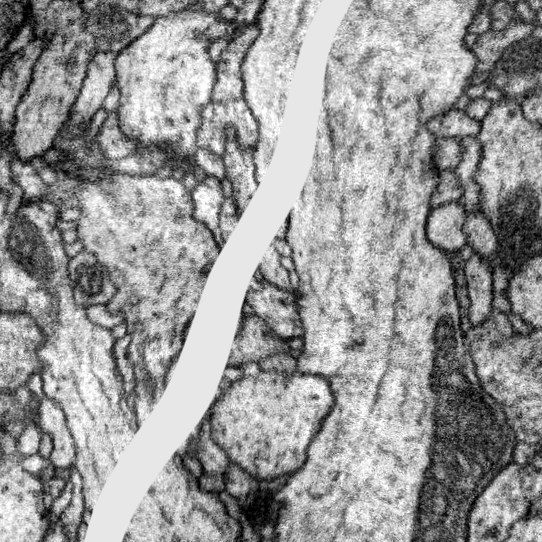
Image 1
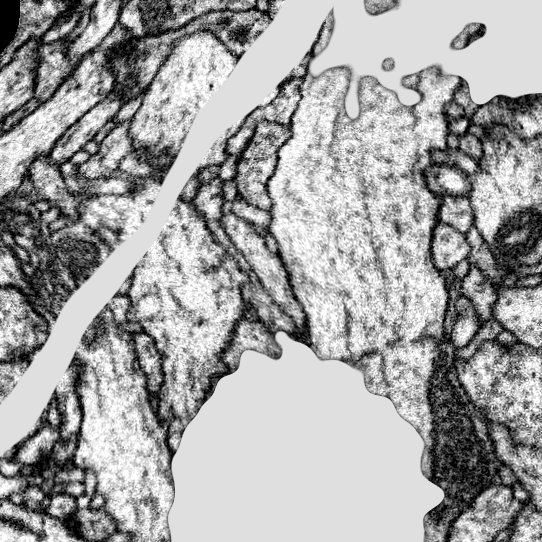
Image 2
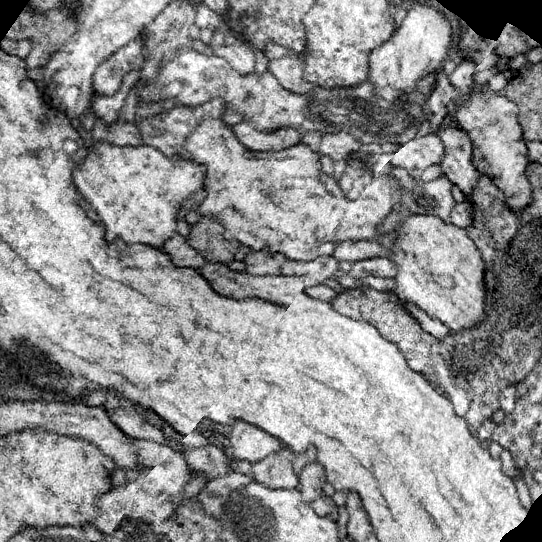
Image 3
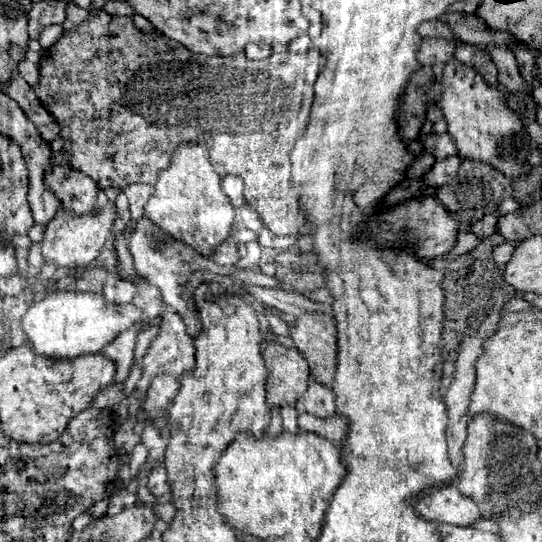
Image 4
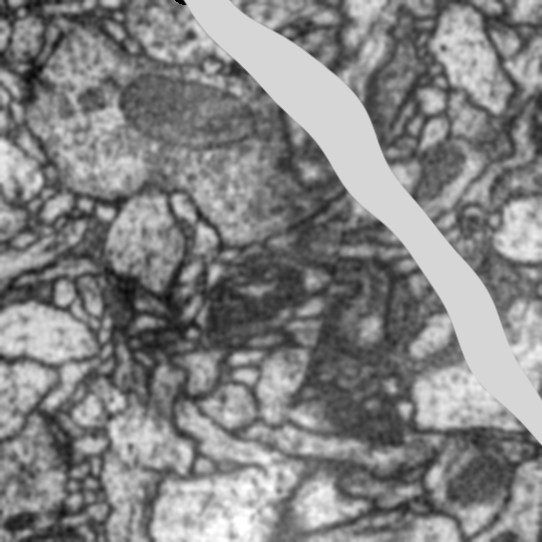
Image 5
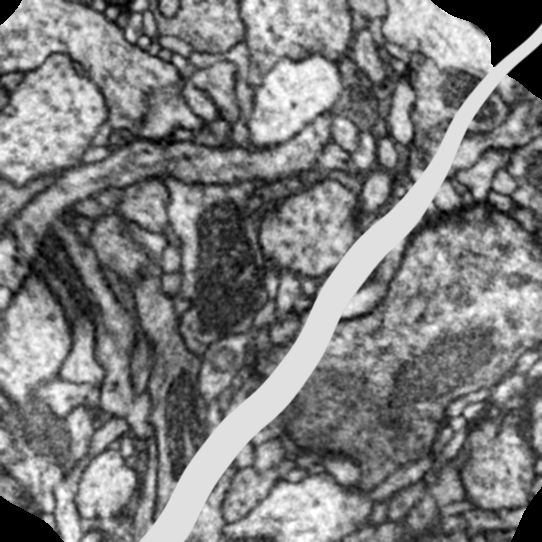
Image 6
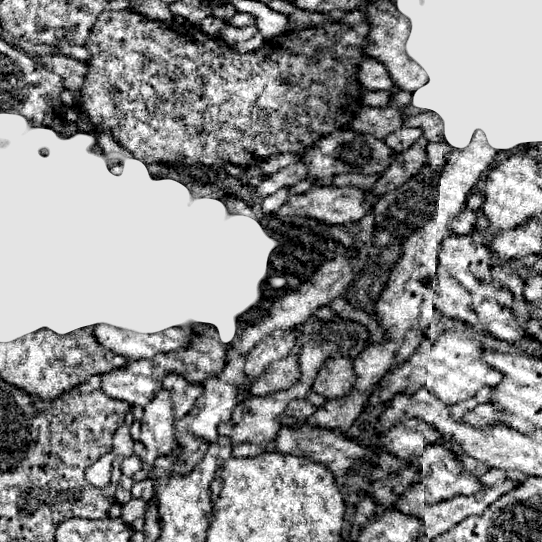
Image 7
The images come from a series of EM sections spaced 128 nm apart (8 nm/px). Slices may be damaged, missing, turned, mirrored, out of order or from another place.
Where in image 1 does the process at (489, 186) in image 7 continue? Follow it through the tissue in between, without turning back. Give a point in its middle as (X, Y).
(541, 294)

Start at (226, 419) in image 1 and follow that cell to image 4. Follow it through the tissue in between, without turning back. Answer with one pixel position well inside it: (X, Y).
(274, 490)

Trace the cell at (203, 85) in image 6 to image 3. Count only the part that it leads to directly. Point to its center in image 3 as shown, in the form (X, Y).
(277, 140)

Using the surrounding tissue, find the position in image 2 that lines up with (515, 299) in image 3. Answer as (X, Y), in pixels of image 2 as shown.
(172, 43)

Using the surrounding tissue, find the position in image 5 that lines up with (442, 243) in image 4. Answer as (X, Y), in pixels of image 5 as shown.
(437, 200)

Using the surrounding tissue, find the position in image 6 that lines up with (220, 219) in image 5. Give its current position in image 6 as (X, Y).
(302, 314)

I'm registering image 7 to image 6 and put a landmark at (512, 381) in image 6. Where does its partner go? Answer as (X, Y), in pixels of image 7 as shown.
(193, 14)

